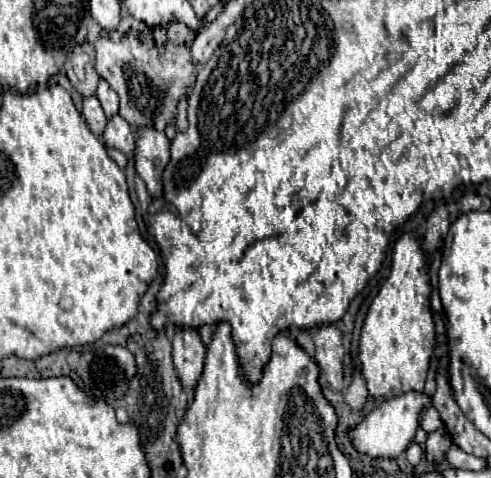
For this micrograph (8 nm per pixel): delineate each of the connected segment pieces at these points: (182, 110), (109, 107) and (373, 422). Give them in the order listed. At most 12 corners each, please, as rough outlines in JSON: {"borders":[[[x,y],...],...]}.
{"borders":[[[187,98],[178,102],[177,131],[188,128]],[[102,79],[96,97],[106,117],[118,113],[118,93]],[[430,397],[382,401],[348,437],[372,459],[406,451]]]}

